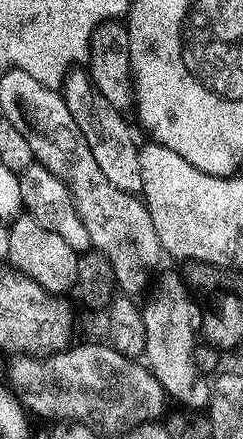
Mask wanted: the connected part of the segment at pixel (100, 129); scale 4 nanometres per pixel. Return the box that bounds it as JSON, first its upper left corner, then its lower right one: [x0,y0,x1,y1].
[60,66,143,192]

